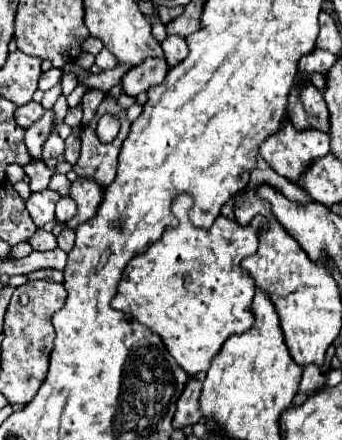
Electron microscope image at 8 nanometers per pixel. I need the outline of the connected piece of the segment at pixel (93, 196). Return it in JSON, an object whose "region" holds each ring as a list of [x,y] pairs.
{"region":[[[78,176],[70,186],[70,196],[78,204],[78,214],[72,220],[68,220],[66,224],[68,224],[68,228],[76,228],[96,214],[96,208],[102,202],[102,188],[92,178]]]}

